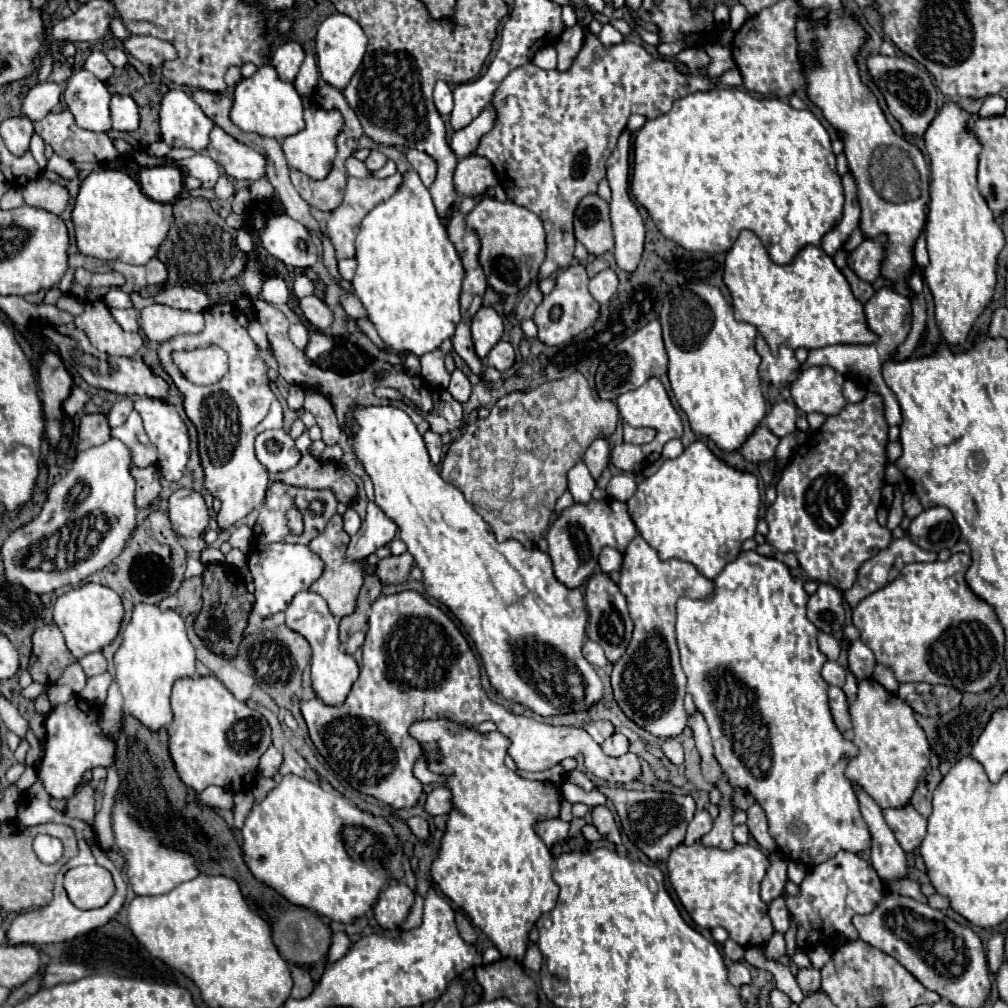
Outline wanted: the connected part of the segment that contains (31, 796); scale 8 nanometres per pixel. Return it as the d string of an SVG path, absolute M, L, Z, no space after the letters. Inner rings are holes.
M41 780L35 782L29 790L25 790L25 794L19 802L17 820L23 826L37 826L37 824L45 824L45 822L65 822L67 826L71 826L75 830L75 820L71 820L63 812L53 810L49 806L49 800L51 800L51 796L45 792Z

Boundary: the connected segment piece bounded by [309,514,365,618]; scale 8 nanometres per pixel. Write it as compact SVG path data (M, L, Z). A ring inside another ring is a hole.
M335 514L327 528L323 530L323 534L319 534L317 538L313 538L309 542L309 548L321 556L321 560L325 562L325 570L321 574L321 578L309 588L311 592L317 592L319 596L325 598L325 602L329 604L329 610L333 612L333 616L343 618L355 612L357 608L357 594L363 586L363 562L361 560L347 560L345 552L347 552L347 544L349 544L349 534L343 530L343 518L339 514Z

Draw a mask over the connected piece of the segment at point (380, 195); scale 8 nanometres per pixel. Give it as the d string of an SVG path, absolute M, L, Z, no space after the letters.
M393 174L385 180L377 180L373 176L367 176L363 180L357 180L357 178L347 178L347 188L345 188L345 198L341 202L341 206L337 210L331 212L331 218L327 222L327 236L331 238L335 250L337 250L337 258L351 258L355 256L355 234L359 230L359 224L363 220L363 216L373 208L377 206L379 202L385 202L401 184L401 174Z

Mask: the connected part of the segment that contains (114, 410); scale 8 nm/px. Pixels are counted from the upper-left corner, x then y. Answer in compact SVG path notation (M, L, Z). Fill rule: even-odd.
M117 400L117 402L111 406L109 414L107 414L109 426L111 426L111 428L121 426L121 424L127 420L127 416L129 416L131 410L133 410L133 402L131 402L131 400Z

